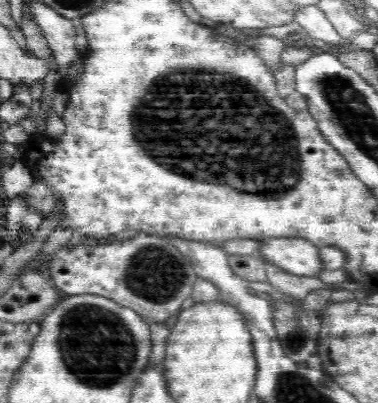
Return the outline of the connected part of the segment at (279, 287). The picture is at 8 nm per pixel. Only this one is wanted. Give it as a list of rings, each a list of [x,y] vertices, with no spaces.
[[[264,261],[264,266],[267,281],[273,286],[274,290],[287,296],[302,300],[313,290],[327,288],[327,284],[319,280],[318,277],[295,276],[268,261]]]

